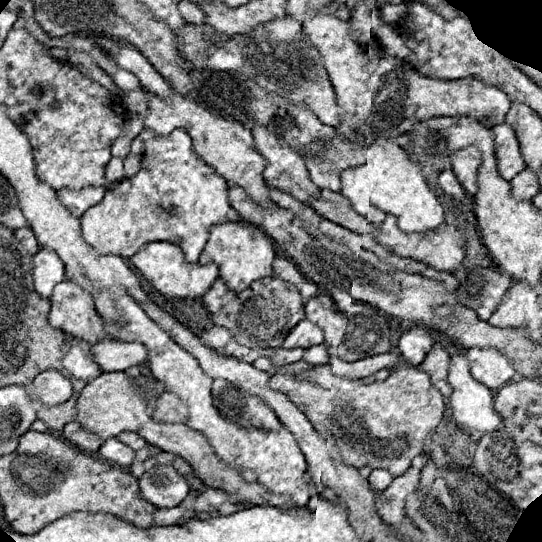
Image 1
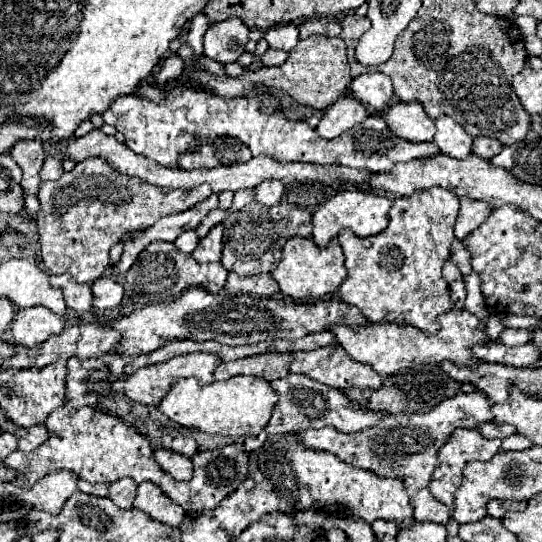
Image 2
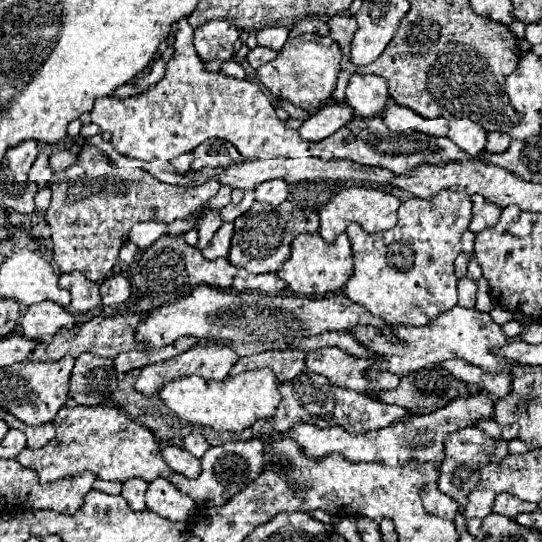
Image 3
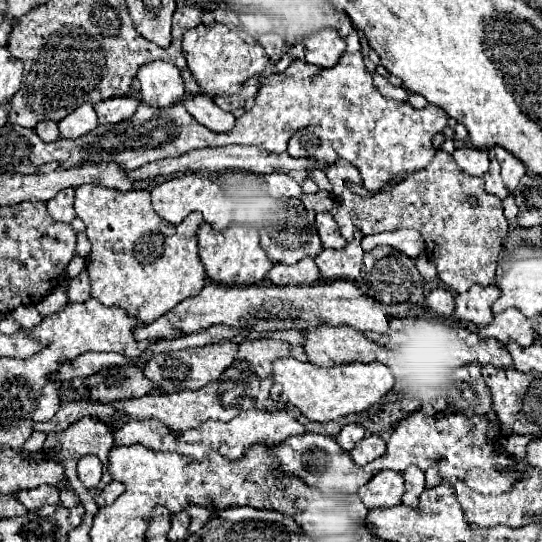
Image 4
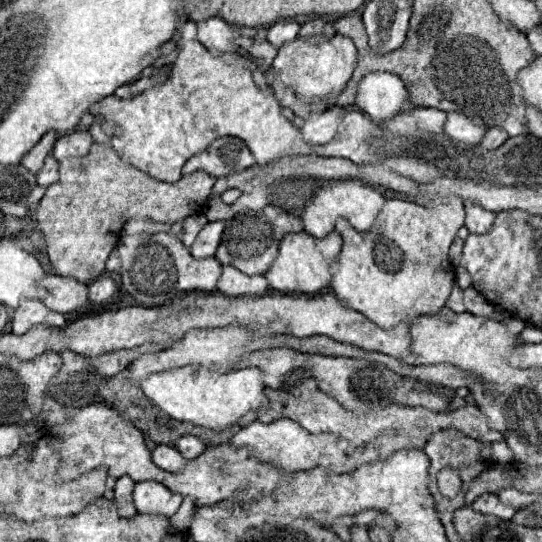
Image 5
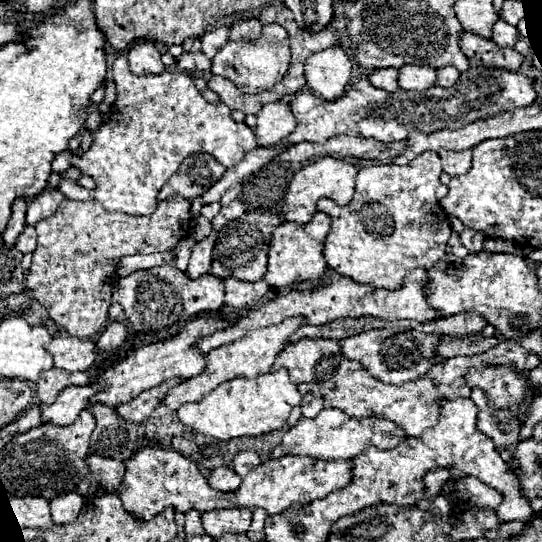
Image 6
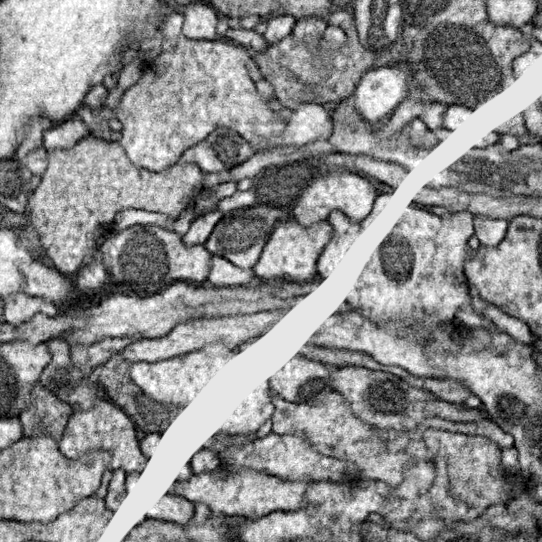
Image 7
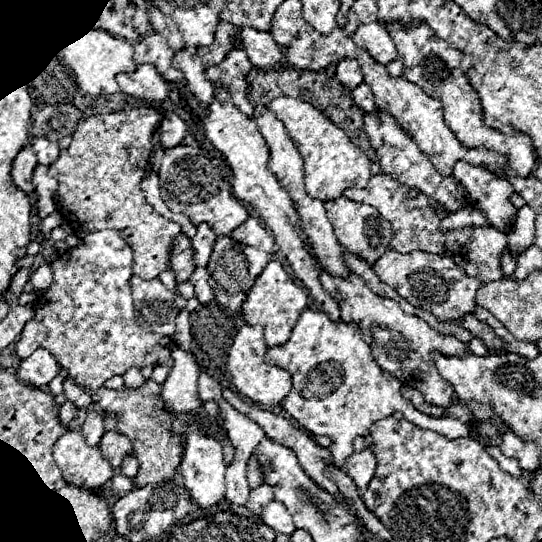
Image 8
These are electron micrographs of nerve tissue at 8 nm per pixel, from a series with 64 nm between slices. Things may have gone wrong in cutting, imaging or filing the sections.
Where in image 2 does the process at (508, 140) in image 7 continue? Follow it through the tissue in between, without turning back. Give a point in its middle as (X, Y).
(486, 148)

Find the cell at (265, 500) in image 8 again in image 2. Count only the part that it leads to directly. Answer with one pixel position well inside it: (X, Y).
(409, 121)

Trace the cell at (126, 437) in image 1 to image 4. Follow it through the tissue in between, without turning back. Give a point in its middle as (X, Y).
(273, 45)

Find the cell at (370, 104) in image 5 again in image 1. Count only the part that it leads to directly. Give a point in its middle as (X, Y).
(77, 365)

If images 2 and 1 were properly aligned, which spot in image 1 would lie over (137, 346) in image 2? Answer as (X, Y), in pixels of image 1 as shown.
(423, 288)

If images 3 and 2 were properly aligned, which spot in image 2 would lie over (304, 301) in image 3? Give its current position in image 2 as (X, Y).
(294, 303)

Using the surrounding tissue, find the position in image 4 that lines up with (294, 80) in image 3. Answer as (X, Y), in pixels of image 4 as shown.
(234, 68)

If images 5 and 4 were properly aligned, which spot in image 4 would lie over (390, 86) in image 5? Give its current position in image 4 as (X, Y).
(148, 76)

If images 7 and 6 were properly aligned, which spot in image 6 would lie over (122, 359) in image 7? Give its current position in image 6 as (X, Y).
(165, 404)

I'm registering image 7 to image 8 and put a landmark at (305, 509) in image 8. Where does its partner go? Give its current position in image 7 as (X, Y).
(489, 161)

